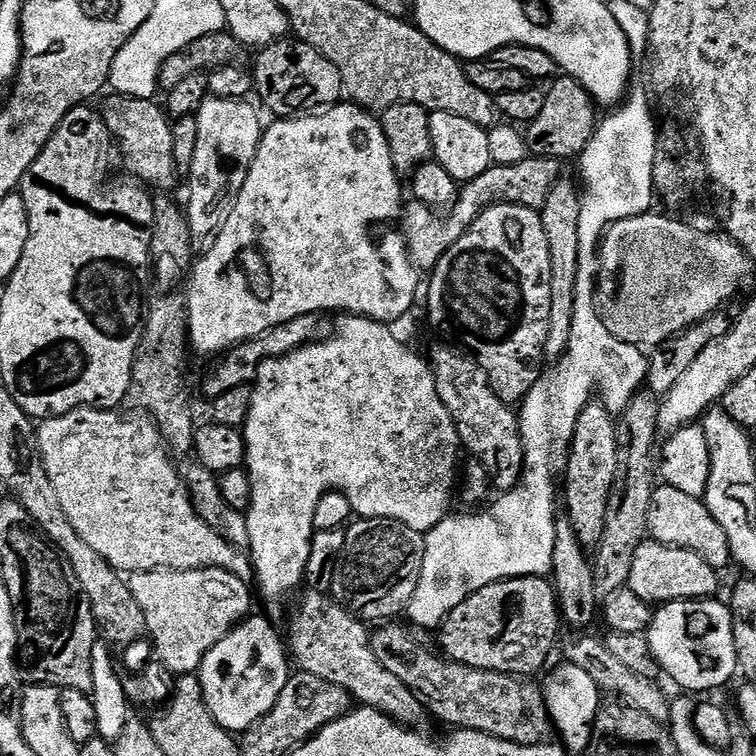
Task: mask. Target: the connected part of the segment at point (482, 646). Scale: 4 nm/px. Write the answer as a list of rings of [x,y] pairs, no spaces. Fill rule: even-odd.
[[[511,576],[509,580],[494,580],[491,584],[481,584],[444,619],[438,629],[439,651],[449,661],[465,664],[467,668],[525,678],[547,662],[548,651],[556,638],[556,622],[558,624],[557,596],[551,579],[542,576]]]

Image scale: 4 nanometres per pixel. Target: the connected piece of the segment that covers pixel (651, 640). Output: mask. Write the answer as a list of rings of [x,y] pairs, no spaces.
[[[716,598],[680,600],[678,603],[657,607],[646,629],[646,637],[648,636],[646,647],[651,659],[685,693],[712,692],[715,688],[730,683],[732,675],[737,675],[738,665],[734,634],[732,633],[732,613],[727,603],[719,604],[718,601],[719,599]]]

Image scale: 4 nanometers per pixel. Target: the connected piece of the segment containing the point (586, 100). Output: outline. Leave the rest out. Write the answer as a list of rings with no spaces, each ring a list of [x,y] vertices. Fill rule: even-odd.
[[[560,78],[552,89],[549,87],[545,91],[542,114],[538,114],[538,118],[534,118],[532,123],[527,125],[526,139],[531,155],[555,158],[579,157],[598,127],[596,111],[597,105],[579,82],[571,78]]]

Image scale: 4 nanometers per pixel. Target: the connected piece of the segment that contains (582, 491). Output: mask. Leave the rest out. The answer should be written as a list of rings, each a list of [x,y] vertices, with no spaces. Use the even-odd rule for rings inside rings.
[[[589,402],[585,408],[581,410],[580,416],[576,420],[576,429],[572,435],[570,451],[567,453],[567,455],[569,454],[568,469],[564,472],[564,480],[562,476],[562,504],[563,507],[564,504],[568,507],[566,521],[585,550],[595,549],[596,545],[600,543],[602,534],[606,530],[608,506],[613,503],[614,500],[612,487],[614,487],[615,484],[617,487],[618,473],[622,468],[622,448],[621,445],[620,448],[616,445],[616,430],[612,426],[612,422],[614,422],[613,415],[603,406],[597,406],[595,403]]]

